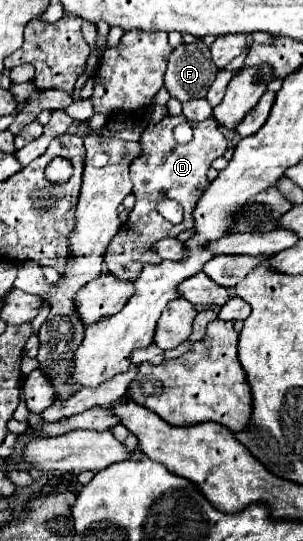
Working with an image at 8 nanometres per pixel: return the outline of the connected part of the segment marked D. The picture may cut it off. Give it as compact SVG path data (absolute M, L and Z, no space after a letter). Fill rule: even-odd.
M167 115L159 123L147 125L145 131L141 133L141 139L139 139L141 155L135 157L131 163L133 195L137 197L137 203L135 203L133 211L129 213L127 223L111 239L111 243L103 255L109 271L117 277L133 281L141 273L143 263L159 263L161 261L161 257L139 257L139 251L149 251L151 243L165 239L165 237L177 237L185 229L193 229L191 211L193 211L199 195L203 193L203 187L209 183L205 173L211 167L211 161L225 153L227 139L219 131L217 121L211 117L211 119L199 121L199 123L193 121L191 123L193 139L185 145L179 145L173 137L173 129L185 121L187 121L185 115L177 115L177 117ZM163 199L173 199L173 201L181 203L181 207L185 209L183 223L173 225L159 215L157 203Z

